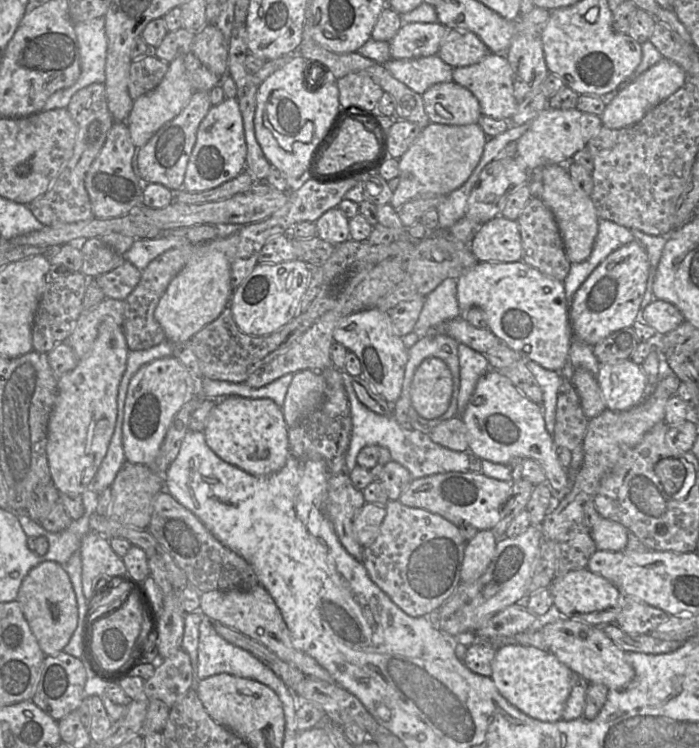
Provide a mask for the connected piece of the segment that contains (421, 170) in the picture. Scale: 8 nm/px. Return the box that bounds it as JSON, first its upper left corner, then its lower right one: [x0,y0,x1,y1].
[390,122,487,210]

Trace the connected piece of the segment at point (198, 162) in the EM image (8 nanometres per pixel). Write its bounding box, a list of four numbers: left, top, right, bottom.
[183,98,246,192]

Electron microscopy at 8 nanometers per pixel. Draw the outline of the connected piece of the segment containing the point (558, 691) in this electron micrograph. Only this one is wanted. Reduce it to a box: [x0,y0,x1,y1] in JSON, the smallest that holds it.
[490,644,576,722]

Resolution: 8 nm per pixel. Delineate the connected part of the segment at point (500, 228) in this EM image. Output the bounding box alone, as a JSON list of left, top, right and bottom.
[470,215,522,262]

